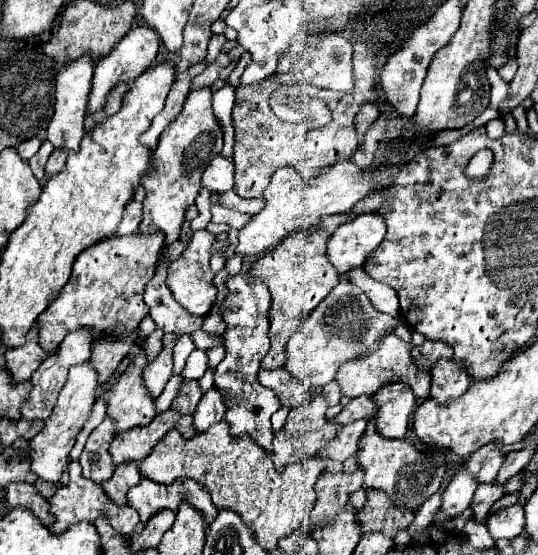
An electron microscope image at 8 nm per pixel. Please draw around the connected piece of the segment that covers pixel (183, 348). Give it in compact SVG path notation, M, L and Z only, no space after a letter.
M180 336L180 338L176 340L174 354L172 354L172 358L174 358L172 376L174 376L174 374L178 374L178 372L184 368L184 364L186 364L186 358L190 356L190 352L192 352L192 350L194 350L194 342L190 340L190 336Z

